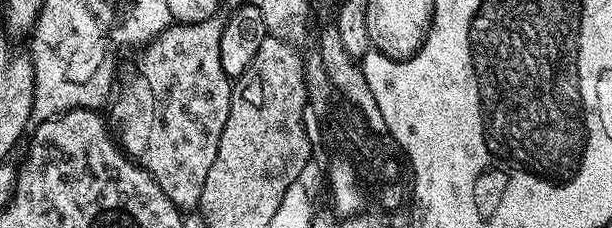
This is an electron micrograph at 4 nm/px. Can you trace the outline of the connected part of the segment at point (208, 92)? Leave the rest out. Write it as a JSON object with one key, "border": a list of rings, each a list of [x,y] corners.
{"border":[[[216,16],[188,26],[168,26],[165,32],[138,51],[135,75],[123,87],[118,87],[110,103],[109,122],[123,153],[150,172],[161,192],[173,200],[180,212],[191,212],[198,207],[201,188],[205,188],[205,176],[209,176],[209,168],[213,168],[213,160],[217,160],[217,144],[221,144],[221,132],[225,128],[225,120],[229,118],[233,82],[221,68],[219,41],[223,23],[224,19]]]}

